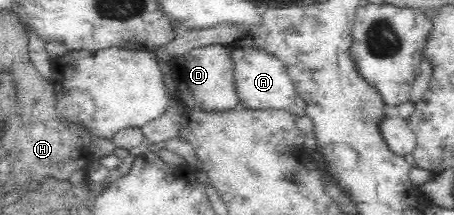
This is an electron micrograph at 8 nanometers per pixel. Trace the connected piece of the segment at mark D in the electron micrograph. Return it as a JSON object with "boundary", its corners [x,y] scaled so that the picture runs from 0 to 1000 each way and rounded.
{"boundary":[[[474,191],[381,256],[370,293],[390,386],[390,460],[412,493],[443,474],[460,512],[500,512],[526,488],[515,400],[518,288],[509,242],[511,209]]]}

